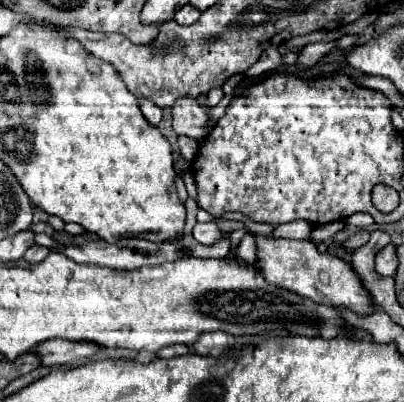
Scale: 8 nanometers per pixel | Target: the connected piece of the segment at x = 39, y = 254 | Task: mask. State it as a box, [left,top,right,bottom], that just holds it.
[24,245,48,263]

